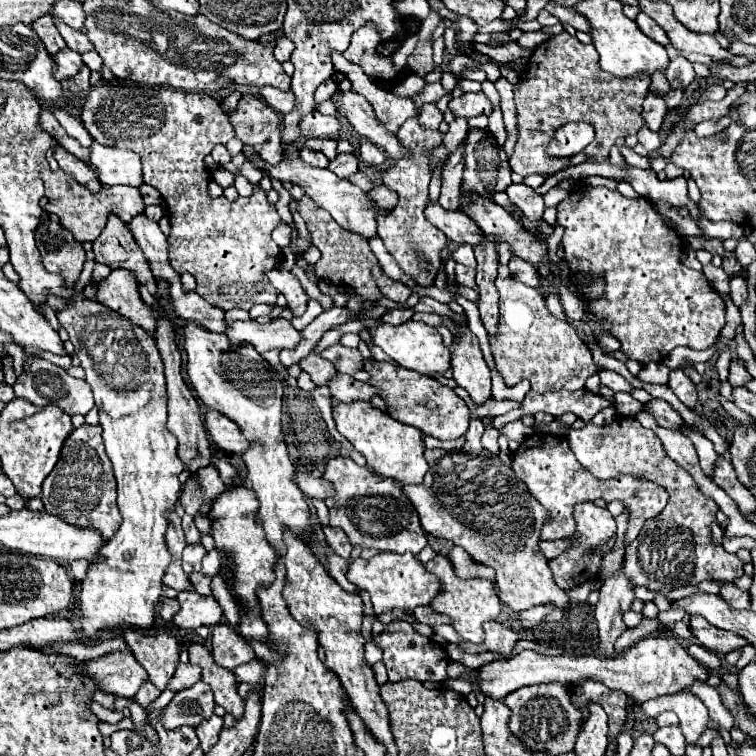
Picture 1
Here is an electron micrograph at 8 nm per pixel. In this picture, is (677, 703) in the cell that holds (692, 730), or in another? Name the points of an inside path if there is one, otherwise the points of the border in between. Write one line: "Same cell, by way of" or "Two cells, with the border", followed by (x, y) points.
Same cell, by way of (685, 719)

